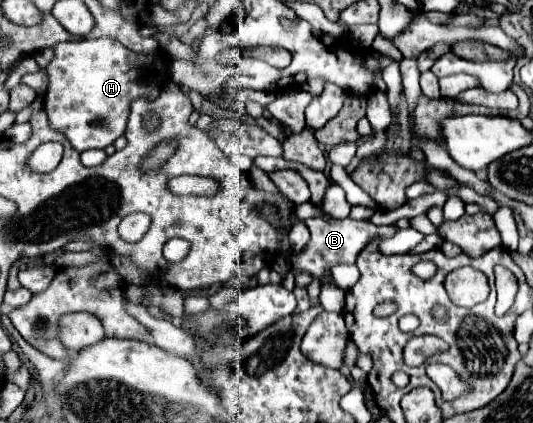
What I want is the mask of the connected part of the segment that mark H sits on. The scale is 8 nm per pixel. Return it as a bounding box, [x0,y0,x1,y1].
[43,38,169,152]

